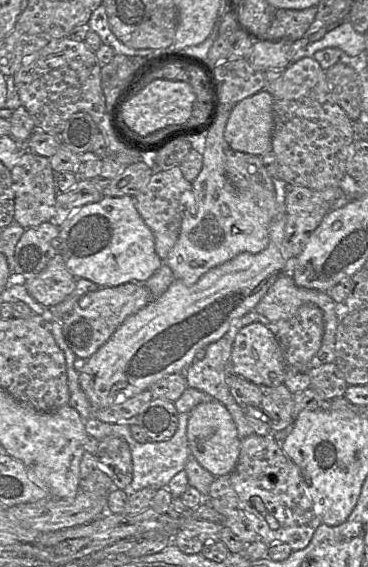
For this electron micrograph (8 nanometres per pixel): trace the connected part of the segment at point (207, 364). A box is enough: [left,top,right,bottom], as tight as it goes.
[184,310,276,441]

